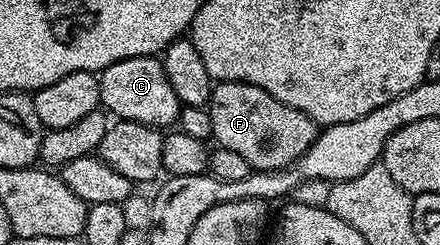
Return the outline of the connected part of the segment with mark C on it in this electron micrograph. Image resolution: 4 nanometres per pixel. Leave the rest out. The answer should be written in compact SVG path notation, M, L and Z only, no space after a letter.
M138 56L121 62L98 73L99 102L112 117L141 122L150 128L167 130L178 121L180 102L165 78L163 62L159 56Z

